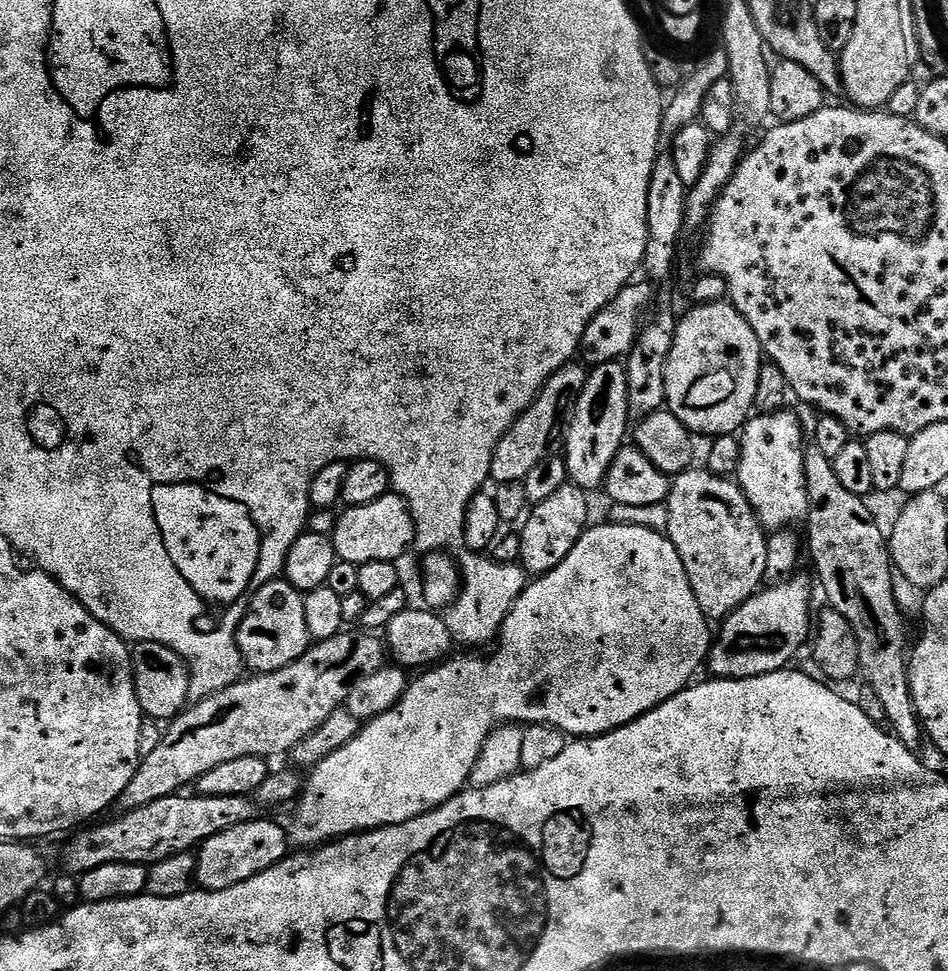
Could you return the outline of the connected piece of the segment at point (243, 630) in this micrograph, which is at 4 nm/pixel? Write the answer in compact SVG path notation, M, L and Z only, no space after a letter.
M283 578L268 580L261 588L251 593L248 609L236 631L236 645L245 669L253 673L277 672L286 665L299 660L310 647L310 637L306 630L306 610L303 595L292 584Z

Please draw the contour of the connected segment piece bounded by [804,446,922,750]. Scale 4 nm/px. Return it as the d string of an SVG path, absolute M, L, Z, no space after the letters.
M815 446L805 447L804 473L808 491L806 548L812 551L812 564L828 595L827 603L838 614L842 614L842 618L846 618L854 630L860 654L860 672L868 679L888 719L886 724L892 735L897 736L906 747L919 749L922 725L920 715L916 713L908 677L909 657L906 649L909 644L904 637L905 613L896 604L894 596L894 565L885 529L876 525L871 510L864 505L865 497L850 494L850 490L838 482L831 456L822 454L822 450Z

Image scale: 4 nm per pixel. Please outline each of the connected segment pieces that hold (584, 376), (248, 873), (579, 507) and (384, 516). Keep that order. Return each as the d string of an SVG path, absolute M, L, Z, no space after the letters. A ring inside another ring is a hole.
M569 362L564 364L545 383L544 388L532 401L529 408L523 412L518 419L510 426L505 436L498 442L496 453L492 459L492 476L500 482L522 482L526 474L530 474L530 469L538 462L542 462L544 456L549 455L552 443L557 443L558 437L565 431L570 419L570 413L576 406L576 399L582 394L584 384L588 380L589 369L580 362Z
M257 818L234 826L230 830L222 830L222 834L214 834L209 840L199 845L196 856L196 870L194 880L201 889L213 892L214 890L226 890L230 886L238 886L238 882L246 882L246 878L254 878L254 874L262 874L270 866L280 863L290 852L290 836L280 824L272 820Z
M571 482L562 486L562 490L550 494L541 504L535 505L527 513L523 521L524 529L519 529L520 537L520 559L525 573L533 577L543 576L544 573L554 570L574 550L578 538L589 527L588 521L588 496L585 489L579 488ZM528 520L528 521L527 521Z
M389 494L372 502L345 507L343 510L344 513L335 517L335 527L330 533L339 559L357 566L374 560L396 562L408 547L413 547L416 523L412 520L412 511L402 496Z

